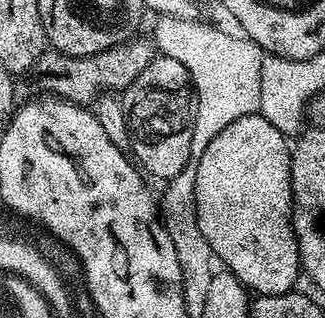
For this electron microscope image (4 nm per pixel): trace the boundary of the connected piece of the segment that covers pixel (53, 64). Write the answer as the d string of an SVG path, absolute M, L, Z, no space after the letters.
M129 39L123 44L112 46L87 58L72 58L56 52L46 53L35 67L35 73L32 75L33 86L41 90L37 92L63 98L66 102L84 107L96 102L102 92L124 92L155 56L152 43L148 39L146 41L139 39Z

